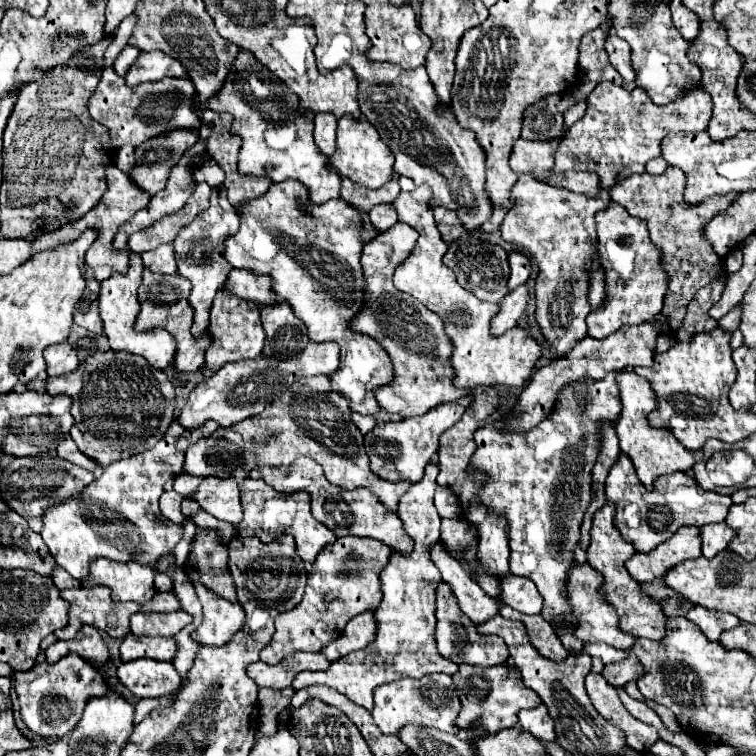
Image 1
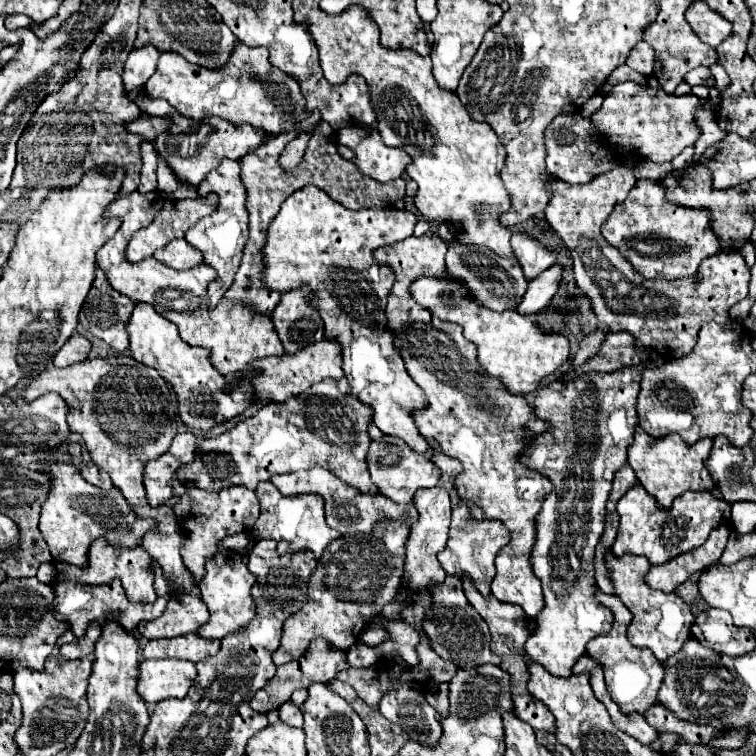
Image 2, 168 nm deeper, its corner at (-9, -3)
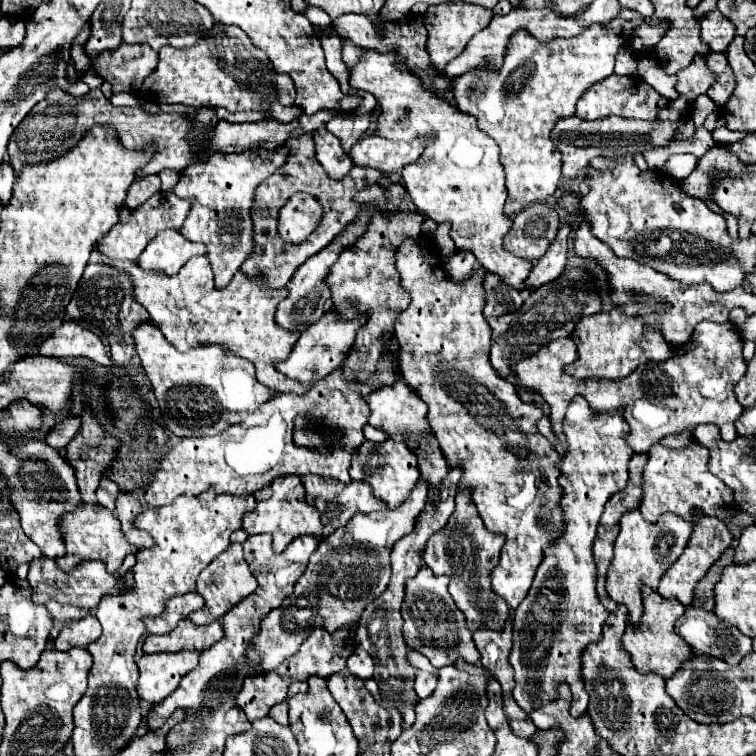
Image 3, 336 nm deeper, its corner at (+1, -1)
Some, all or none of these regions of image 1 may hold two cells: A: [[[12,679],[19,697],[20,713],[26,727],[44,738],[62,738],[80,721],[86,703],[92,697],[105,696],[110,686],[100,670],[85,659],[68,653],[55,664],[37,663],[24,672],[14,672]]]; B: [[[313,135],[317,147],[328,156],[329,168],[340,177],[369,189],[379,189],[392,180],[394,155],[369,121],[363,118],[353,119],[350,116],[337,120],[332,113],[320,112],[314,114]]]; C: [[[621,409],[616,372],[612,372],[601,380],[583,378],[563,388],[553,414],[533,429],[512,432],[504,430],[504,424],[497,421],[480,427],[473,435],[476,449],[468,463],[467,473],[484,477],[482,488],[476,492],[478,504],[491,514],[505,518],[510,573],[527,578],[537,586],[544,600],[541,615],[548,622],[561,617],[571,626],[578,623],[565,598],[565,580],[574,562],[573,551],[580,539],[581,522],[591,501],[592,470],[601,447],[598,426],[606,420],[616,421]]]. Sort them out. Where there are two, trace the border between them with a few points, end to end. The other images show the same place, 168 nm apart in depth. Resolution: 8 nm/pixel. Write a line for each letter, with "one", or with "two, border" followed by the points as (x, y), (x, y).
A: one
B: two, border (338, 120), (335, 124), (335, 148), (328, 156)
C: one

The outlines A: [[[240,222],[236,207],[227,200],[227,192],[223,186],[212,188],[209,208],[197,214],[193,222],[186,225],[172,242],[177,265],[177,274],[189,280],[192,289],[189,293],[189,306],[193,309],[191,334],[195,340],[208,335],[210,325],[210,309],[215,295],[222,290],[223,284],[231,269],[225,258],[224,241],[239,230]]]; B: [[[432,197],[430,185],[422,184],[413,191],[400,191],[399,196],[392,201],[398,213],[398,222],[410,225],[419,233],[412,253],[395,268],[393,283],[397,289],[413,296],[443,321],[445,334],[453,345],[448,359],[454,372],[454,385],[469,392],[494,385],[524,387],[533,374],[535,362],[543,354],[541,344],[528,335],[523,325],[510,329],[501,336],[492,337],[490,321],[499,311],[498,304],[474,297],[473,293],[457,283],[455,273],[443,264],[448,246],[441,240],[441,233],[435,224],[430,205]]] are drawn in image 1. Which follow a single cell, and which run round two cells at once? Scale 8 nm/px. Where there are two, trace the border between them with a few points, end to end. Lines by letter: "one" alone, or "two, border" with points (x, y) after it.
A: one
B: one

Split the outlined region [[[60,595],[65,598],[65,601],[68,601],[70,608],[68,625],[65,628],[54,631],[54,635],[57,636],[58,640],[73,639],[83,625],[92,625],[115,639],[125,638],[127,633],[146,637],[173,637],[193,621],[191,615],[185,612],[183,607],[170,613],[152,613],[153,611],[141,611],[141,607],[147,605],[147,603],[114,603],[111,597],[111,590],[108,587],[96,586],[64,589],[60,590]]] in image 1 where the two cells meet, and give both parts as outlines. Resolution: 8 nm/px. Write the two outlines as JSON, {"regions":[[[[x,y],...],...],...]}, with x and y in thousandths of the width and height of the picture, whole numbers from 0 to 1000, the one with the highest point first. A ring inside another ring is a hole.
{"regions":[[[[127,775],[120,778],[94,778],[79,780],[81,790],[86,791],[93,799],[90,827],[86,831],[74,832],[71,840],[77,847],[97,845],[102,839],[102,835],[107,832],[110,827],[122,827],[131,835],[140,837],[144,843],[152,845],[165,844],[168,837],[172,837],[172,817],[181,810],[202,810],[202,808],[187,808],[187,803],[192,799],[183,799],[179,796],[157,796],[151,798],[147,790],[147,780],[143,776]]],[[[243,804],[225,811],[181,810],[172,817],[172,837],[193,843],[229,843],[255,821]]]]}

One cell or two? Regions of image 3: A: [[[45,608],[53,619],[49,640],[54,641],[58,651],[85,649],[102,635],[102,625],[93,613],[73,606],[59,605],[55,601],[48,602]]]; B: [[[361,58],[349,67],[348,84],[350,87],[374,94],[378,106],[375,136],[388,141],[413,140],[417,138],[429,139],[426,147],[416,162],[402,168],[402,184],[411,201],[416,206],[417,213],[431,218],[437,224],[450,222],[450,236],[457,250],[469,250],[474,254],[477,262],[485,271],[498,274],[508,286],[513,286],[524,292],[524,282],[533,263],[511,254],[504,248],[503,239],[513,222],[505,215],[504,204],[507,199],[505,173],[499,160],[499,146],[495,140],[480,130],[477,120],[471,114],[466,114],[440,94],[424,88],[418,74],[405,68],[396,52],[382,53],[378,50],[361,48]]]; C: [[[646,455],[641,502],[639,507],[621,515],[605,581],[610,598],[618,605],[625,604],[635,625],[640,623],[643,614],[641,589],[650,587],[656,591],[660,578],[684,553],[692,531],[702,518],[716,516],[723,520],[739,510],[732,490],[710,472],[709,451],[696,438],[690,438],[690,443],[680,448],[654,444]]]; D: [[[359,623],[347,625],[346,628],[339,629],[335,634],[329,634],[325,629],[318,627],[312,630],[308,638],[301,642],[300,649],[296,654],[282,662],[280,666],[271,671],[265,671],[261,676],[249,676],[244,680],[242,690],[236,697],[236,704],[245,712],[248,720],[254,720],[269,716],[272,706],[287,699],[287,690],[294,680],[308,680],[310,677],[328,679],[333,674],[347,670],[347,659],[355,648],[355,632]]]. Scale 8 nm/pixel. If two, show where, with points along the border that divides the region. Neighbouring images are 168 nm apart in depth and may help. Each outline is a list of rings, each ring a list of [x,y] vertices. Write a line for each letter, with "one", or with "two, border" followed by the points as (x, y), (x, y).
A: two, border (88, 614), (79, 619), (69, 621), (57, 633), (54, 640)
B: one
C: two, border (639, 507), (641, 514), (650, 522), (668, 511), (688, 518), (695, 508), (705, 516)
D: one

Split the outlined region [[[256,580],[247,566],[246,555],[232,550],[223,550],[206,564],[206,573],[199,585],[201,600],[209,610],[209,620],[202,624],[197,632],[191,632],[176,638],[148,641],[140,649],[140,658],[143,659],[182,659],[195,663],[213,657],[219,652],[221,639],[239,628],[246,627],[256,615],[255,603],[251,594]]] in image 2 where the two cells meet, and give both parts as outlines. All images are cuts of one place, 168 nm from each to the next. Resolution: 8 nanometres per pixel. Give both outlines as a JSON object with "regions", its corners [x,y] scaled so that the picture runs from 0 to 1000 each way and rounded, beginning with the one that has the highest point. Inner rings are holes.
{"regions":[[[[295,728],[272,746],[272,758],[263,774],[266,794],[276,807],[276,820],[267,825],[261,839],[267,845],[294,845],[316,831],[325,829],[339,813],[332,786],[339,767],[327,749],[325,734],[307,728]]],[[[253,836],[233,844],[196,848],[185,858],[185,870],[226,870],[262,877],[284,868],[291,856],[292,845],[267,845],[261,836]]]]}

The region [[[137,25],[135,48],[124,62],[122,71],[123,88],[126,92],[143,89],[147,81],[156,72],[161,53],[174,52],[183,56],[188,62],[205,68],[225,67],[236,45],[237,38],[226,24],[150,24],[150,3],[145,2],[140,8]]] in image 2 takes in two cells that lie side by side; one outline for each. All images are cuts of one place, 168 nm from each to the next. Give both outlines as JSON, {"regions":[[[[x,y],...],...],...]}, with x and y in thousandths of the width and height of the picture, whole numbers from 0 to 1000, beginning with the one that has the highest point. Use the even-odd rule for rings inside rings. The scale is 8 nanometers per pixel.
{"regions":[[[[192,3],[185,11],[179,62],[200,58],[212,70],[230,69],[242,74],[249,82],[271,90],[298,89],[312,60],[313,50],[299,32],[198,32],[198,4]]],[[[200,58],[188,61],[188,63],[176,63],[164,82],[161,94],[163,116],[167,122],[175,122],[180,118],[189,118],[194,107],[206,95],[209,79],[213,70],[209,63]]]]}

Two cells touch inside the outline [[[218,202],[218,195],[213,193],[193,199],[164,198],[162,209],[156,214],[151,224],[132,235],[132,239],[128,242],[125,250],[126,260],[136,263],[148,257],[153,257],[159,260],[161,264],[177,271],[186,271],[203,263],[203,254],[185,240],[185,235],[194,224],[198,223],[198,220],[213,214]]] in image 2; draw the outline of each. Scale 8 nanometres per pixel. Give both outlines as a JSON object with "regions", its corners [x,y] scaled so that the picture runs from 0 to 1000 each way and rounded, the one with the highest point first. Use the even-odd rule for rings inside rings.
{"regions":[[[[275,257],[274,259],[243,263],[221,263],[217,262],[214,276],[206,283],[200,296],[187,302],[169,320],[165,331],[165,341],[172,347],[180,348],[196,340],[202,340],[204,333],[220,327],[228,317],[245,315],[246,307],[262,295],[262,291],[278,286],[284,280],[288,272],[288,258]]],[[[245,315],[228,317],[220,327],[204,333],[202,341],[234,358],[246,358],[269,348],[269,336]]]]}

